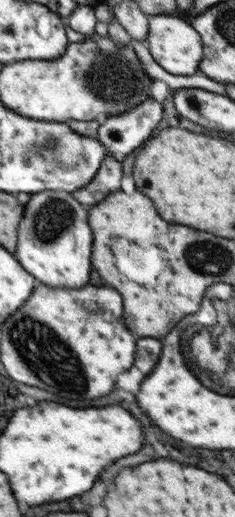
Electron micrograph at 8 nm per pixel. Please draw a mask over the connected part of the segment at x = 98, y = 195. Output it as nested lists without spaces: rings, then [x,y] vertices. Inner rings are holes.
[[[107,155],[102,164],[99,165],[94,178],[86,186],[75,190],[72,196],[83,206],[84,204],[98,204],[108,194],[120,190],[122,174],[122,163]]]

